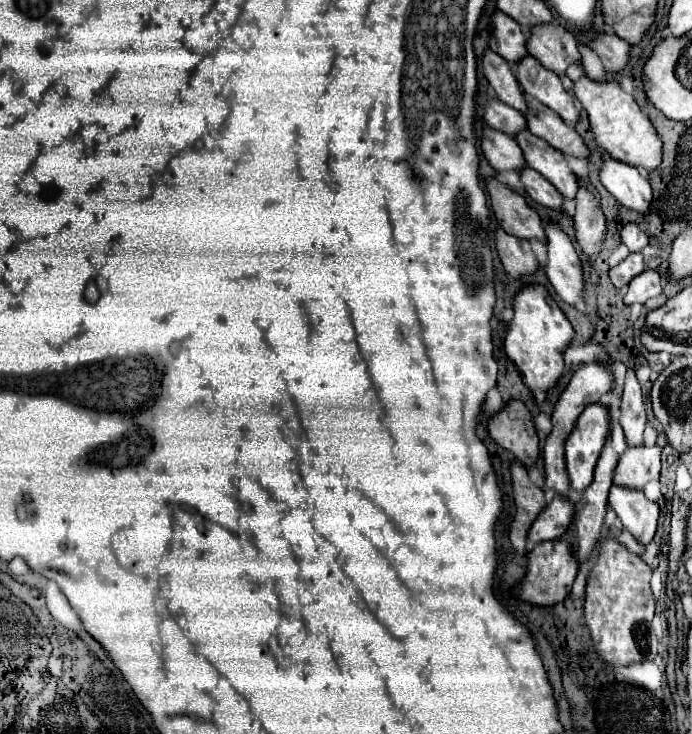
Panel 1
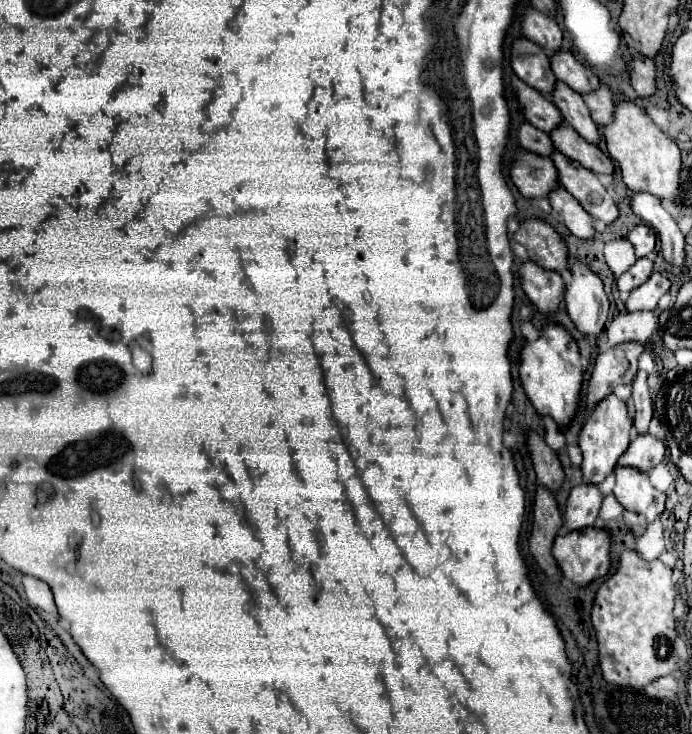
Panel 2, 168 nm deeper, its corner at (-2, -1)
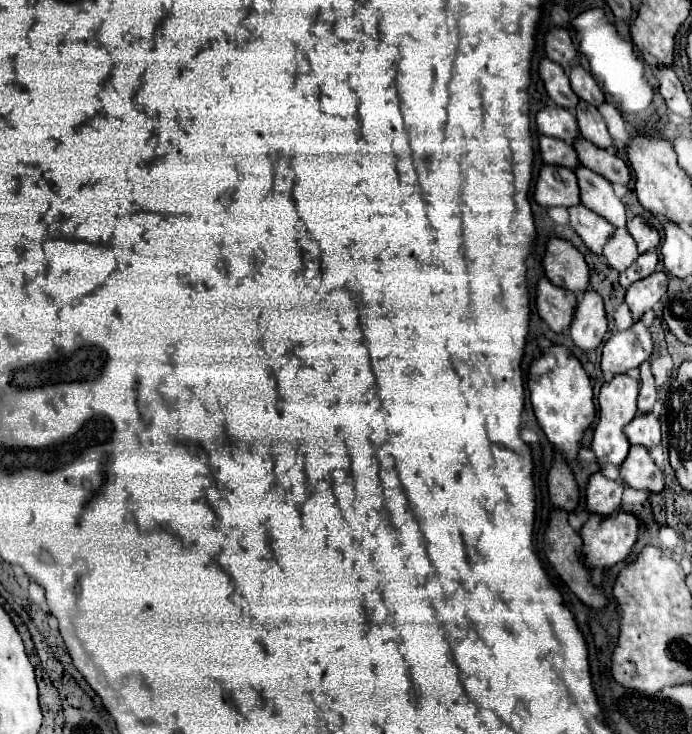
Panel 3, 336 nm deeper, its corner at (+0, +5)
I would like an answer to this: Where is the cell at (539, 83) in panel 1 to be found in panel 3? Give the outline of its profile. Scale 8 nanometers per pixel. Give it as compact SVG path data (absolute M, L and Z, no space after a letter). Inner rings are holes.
M579 102L579 106L575 108L575 116L577 116L577 122L579 122L579 130L581 130L581 136L585 140L589 140L591 144L599 146L599 148L613 148L613 140L607 132L607 124L601 116L601 112L587 104L587 102Z

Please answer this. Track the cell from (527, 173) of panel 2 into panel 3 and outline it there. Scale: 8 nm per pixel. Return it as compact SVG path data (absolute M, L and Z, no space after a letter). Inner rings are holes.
M545 164L539 172L539 180L535 186L535 202L543 208L551 206L577 206L581 204L577 176L573 170L563 166Z

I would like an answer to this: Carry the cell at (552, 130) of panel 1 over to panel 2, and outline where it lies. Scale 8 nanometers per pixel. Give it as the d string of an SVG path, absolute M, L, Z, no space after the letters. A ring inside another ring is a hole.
M561 122L553 132L549 132L555 148L567 158L579 162L583 168L597 174L613 174L613 162L597 148L583 140L567 122Z

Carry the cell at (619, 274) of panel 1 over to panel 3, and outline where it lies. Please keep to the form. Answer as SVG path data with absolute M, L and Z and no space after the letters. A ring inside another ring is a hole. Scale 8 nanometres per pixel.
M645 252L645 254L641 254L625 272L621 272L621 276L619 276L621 286L623 286L623 288L629 288L633 282L643 280L643 278L647 278L649 274L653 274L653 272L657 270L657 262L659 262L659 258L657 258L655 252Z

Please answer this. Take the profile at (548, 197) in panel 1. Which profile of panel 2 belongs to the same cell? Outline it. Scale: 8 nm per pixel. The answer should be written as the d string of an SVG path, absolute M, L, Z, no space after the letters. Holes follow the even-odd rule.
M561 186L555 188L549 196L551 208L555 214L561 216L561 220L565 222L565 226L577 236L577 238L593 238L595 228L593 228L593 220L591 216L581 208L581 204L567 194Z

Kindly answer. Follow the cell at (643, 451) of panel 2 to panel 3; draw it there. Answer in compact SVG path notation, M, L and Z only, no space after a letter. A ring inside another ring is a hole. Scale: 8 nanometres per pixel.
M647 412L639 414L631 420L631 424L625 428L625 434L631 444L641 444L645 448L653 448L661 442L661 432L659 432L659 420Z

